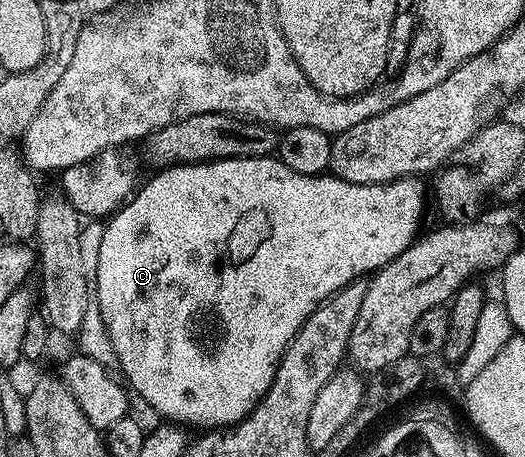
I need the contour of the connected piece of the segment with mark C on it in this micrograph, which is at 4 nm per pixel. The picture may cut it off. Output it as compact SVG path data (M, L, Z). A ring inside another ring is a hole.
M275 156L270 157L235 157L225 161L202 161L198 165L171 165L169 169L161 169L153 172L153 177L148 182L141 184L133 192L131 198L124 202L115 213L107 218L104 234L102 235L102 247L98 251L98 259L94 270L94 305L100 310L100 317L104 321L106 331L110 335L110 343L120 360L119 372L124 373L123 380L130 386L131 392L141 397L150 408L156 413L161 413L163 420L168 423L175 423L181 427L188 425L197 425L200 431L216 431L221 427L231 427L237 425L243 417L248 416L257 403L266 395L266 391L272 385L276 377L276 369L280 365L280 360L285 351L288 350L288 344L296 338L296 332L304 326L306 319L318 308L327 297L333 297L339 289L346 287L351 281L358 281L375 274L377 269L381 269L386 263L390 263L402 251L414 244L417 240L420 229L420 216L424 213L424 185L420 177L403 177L397 181L388 181L385 185L359 185L358 183L346 183L342 179L331 175L298 175L298 171L290 171L286 163L282 163Z

